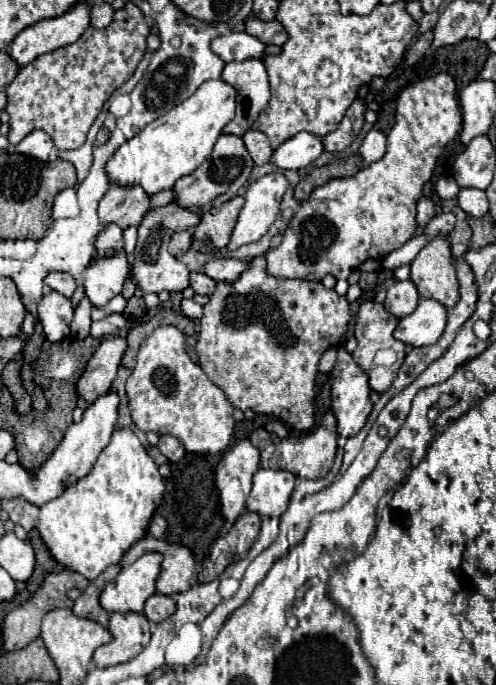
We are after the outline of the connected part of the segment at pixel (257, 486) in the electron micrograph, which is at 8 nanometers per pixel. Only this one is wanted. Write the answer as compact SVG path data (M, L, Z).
M259 468L253 476L253 488L247 498L247 512L279 518L287 506L295 486L295 476L285 470Z

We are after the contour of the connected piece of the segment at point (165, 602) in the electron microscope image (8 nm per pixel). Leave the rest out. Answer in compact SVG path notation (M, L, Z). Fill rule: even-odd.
M153 594L145 602L145 610L143 610L147 620L155 622L155 624L167 620L173 612L175 612L175 600L171 596L165 596L165 594Z

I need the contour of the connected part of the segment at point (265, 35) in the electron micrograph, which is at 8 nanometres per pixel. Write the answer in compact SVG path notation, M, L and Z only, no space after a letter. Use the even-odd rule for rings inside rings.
M249 18L245 22L245 32L255 36L257 40L261 40L263 44L275 44L281 46L287 40L287 34L283 30L283 26L277 20L271 22L261 22L257 18Z

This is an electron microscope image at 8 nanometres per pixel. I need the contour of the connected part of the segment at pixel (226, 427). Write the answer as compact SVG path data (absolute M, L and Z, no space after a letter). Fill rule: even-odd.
M175 326L153 330L153 334L141 344L137 366L127 380L127 398L137 428L143 432L171 434L183 442L187 452L221 454L231 442L235 428L233 406L225 392L189 358L185 352L185 336Z

